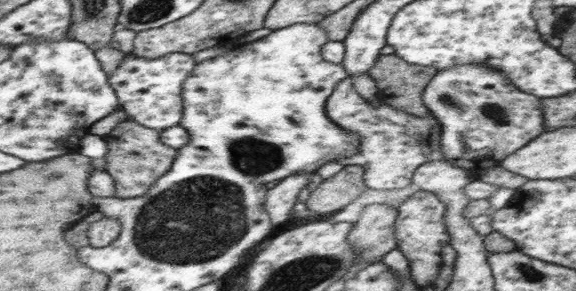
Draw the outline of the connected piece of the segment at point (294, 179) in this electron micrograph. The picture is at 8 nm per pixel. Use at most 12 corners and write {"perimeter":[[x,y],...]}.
{"perimeter":[[314,172],[283,178],[264,197],[272,225],[280,226]]}

